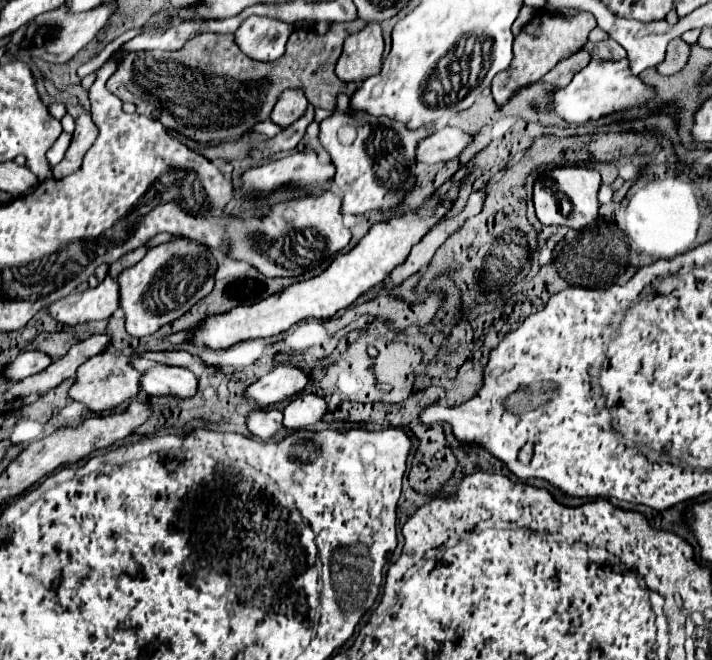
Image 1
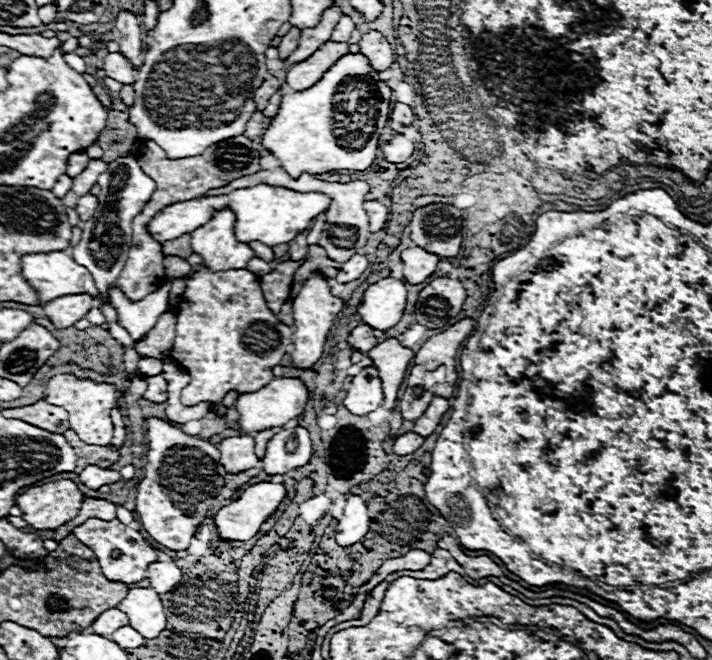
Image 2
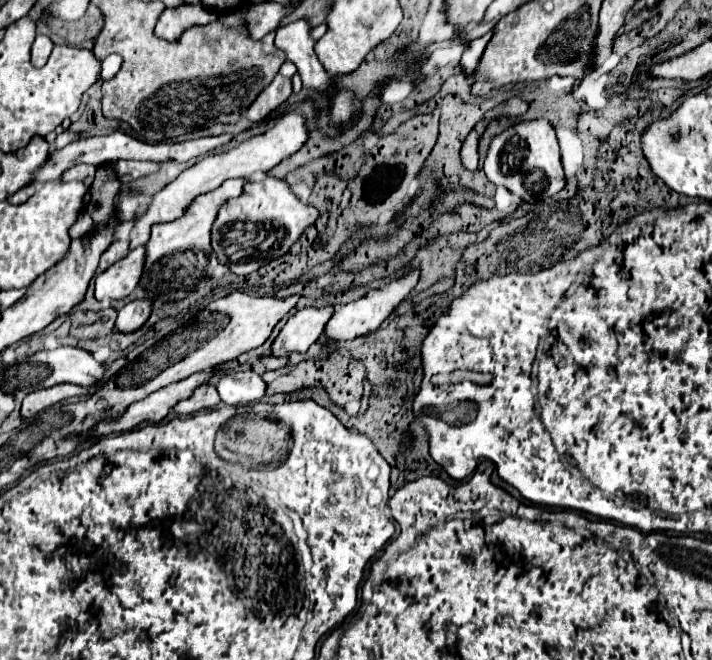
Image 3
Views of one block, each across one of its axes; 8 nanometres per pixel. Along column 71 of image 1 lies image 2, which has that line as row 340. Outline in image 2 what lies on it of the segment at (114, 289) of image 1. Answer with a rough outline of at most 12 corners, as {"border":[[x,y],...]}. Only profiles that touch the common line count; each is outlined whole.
{"border":[[320,272],[292,302],[296,332],[290,356],[310,368],[344,300]]}

